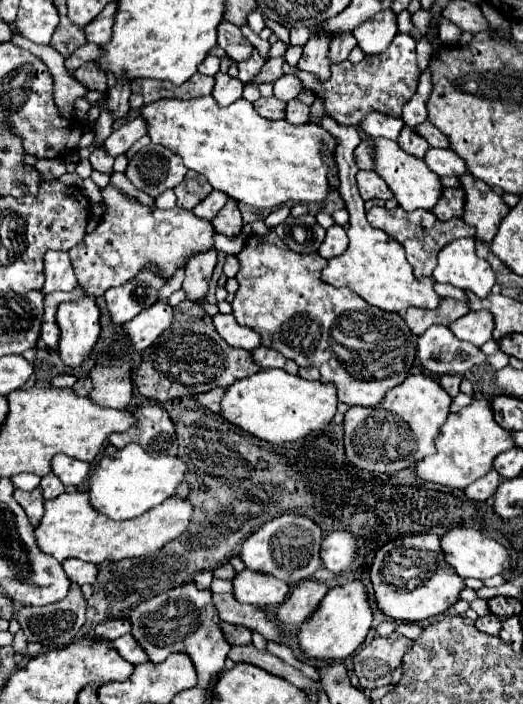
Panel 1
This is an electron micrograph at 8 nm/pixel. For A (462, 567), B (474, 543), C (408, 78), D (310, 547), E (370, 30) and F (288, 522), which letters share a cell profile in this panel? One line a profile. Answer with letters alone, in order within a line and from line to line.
A B
C
D F
E

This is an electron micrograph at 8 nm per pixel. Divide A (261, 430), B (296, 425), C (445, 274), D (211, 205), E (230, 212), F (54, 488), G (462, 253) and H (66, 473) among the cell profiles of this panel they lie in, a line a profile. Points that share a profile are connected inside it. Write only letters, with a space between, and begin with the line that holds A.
A B
C G
D
E
F
H

